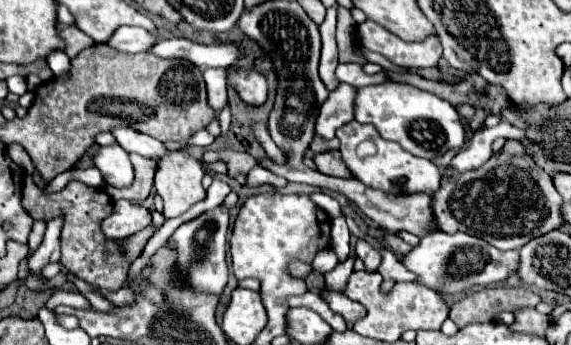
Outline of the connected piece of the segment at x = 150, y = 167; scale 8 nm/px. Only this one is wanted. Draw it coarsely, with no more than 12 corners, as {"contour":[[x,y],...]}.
{"contour":[[131,154],[135,180],[110,189],[111,200],[143,202],[149,196],[157,162]]}

